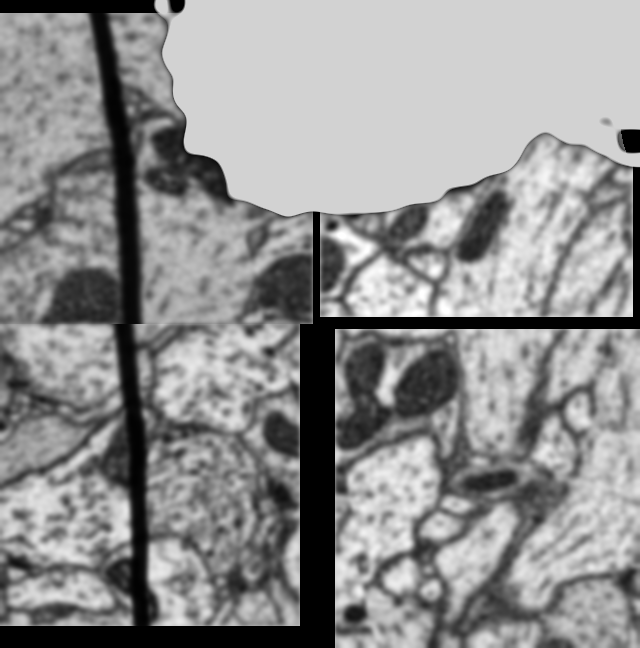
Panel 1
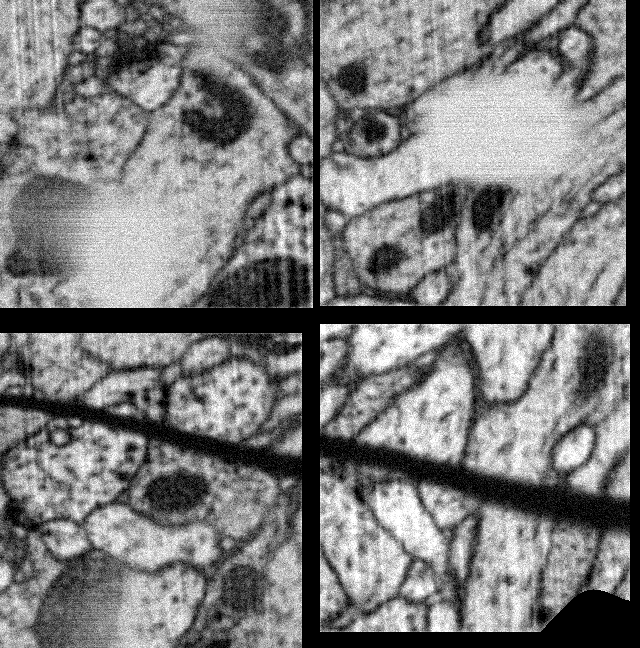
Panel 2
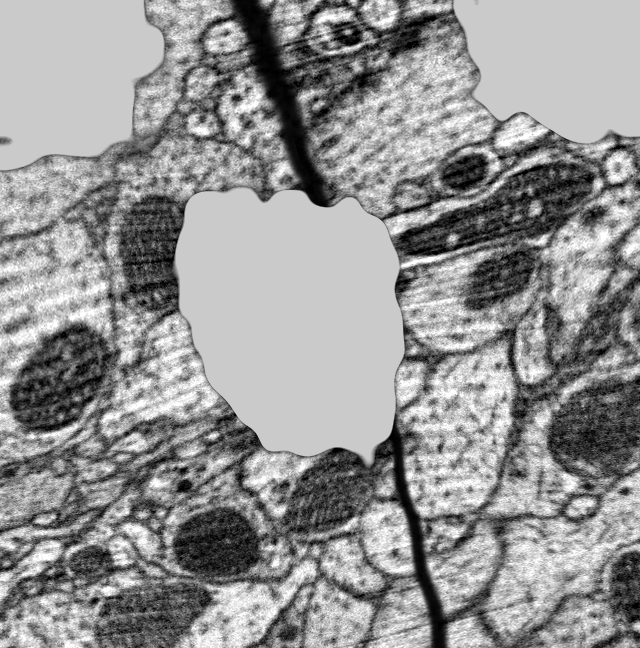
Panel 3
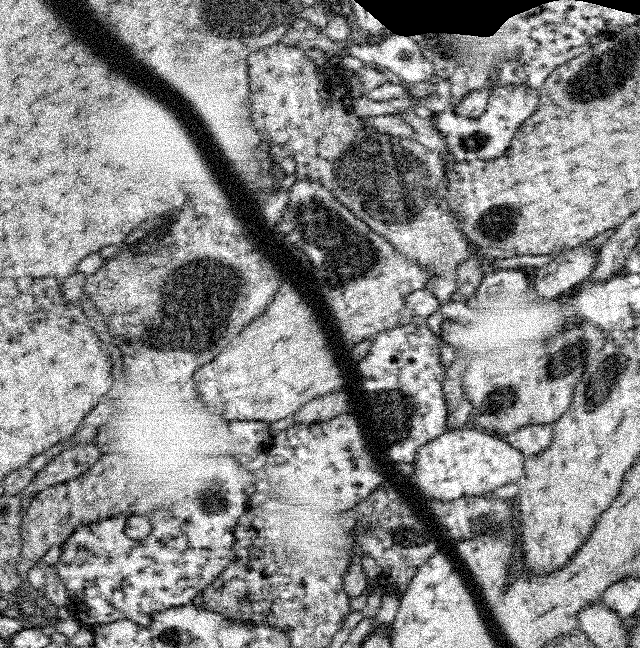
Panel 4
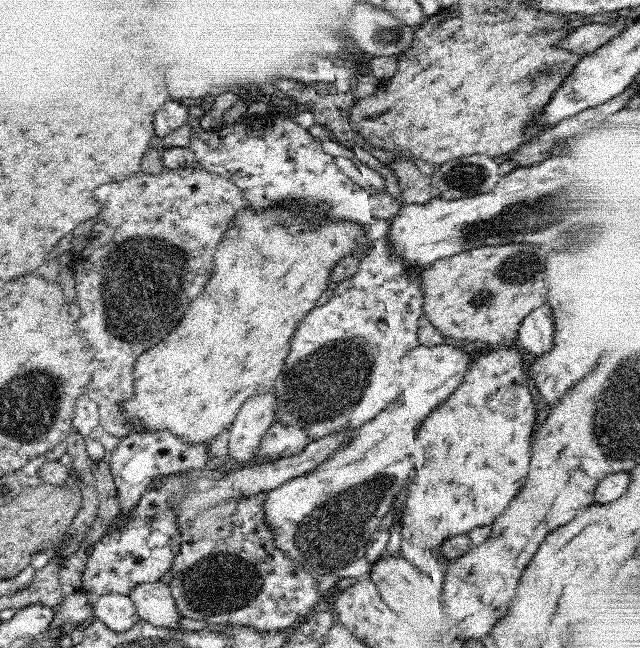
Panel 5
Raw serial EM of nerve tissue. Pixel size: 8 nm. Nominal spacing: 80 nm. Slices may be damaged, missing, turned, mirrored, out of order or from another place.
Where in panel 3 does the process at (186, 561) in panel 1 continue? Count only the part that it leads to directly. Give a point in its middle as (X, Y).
(147, 541)

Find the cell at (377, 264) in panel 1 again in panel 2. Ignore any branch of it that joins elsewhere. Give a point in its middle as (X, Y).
(390, 336)

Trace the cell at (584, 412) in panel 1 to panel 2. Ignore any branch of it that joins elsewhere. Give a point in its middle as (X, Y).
(577, 447)

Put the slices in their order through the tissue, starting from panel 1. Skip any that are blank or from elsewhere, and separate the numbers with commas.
1, 4, 2, 5, 3

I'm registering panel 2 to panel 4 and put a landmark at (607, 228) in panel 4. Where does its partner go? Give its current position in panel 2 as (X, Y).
(464, 64)

